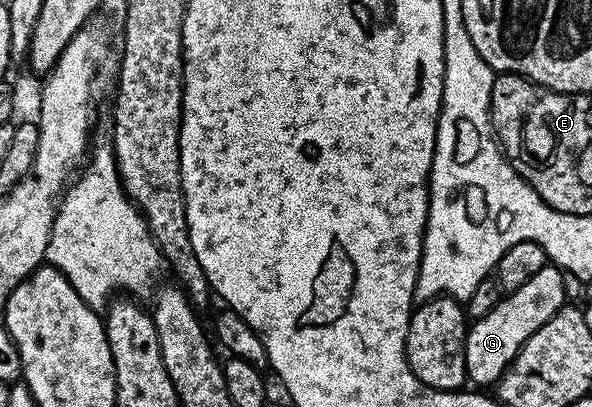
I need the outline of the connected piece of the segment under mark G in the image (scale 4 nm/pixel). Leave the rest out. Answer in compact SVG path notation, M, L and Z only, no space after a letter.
M554 265L545 266L541 273L529 277L529 281L521 285L521 289L506 292L489 313L468 326L465 365L467 378L472 384L480 383L475 385L487 389L498 383L507 366L525 345L525 341L529 341L529 337L533 337L533 333L537 333L537 329L541 329L541 325L545 325L545 321L549 321L553 313L563 308L566 300L563 298L567 295L563 288L563 279L565 280L565 275L560 268Z

